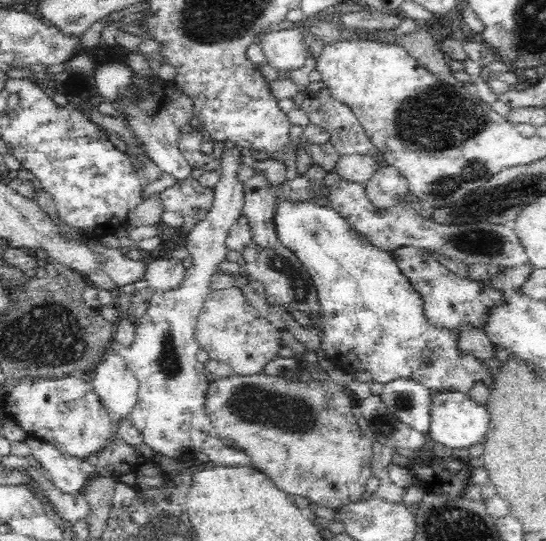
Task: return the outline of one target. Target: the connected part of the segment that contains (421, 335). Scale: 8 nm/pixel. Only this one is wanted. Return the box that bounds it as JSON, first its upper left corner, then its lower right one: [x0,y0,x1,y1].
[275,201,490,393]

